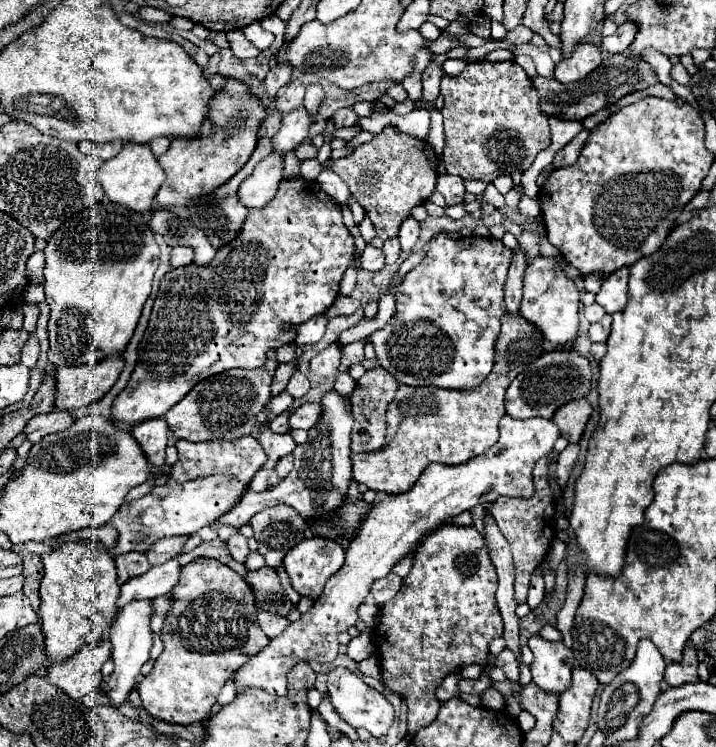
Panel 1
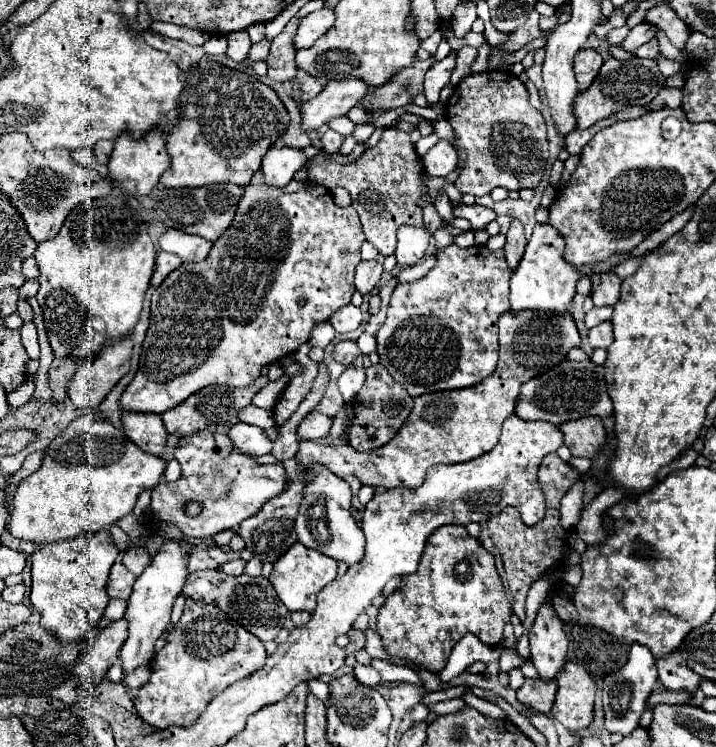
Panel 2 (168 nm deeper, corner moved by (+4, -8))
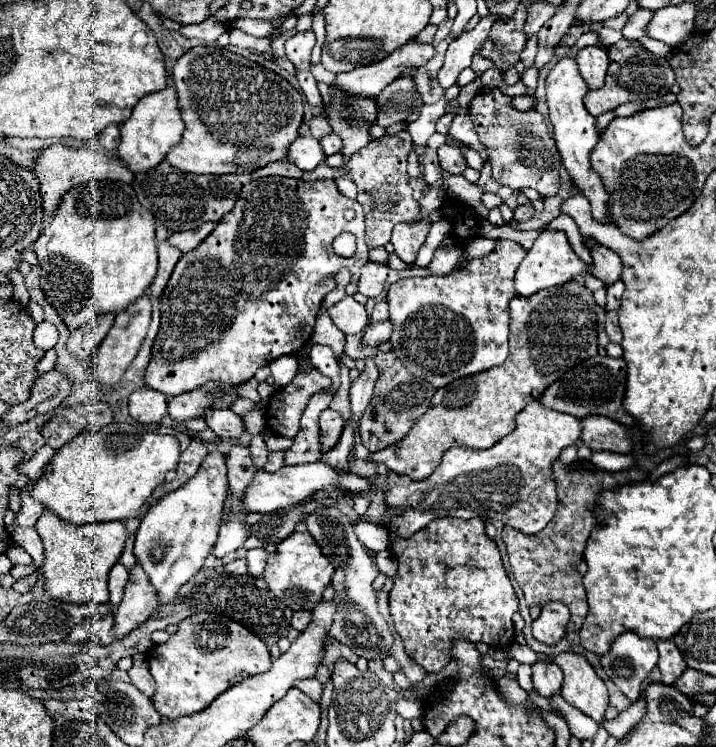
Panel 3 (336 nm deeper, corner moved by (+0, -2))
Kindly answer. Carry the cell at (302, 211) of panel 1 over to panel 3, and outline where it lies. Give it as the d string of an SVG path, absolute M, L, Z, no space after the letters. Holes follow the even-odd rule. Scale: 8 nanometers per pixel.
M263 177L247 181L233 211L221 219L201 247L185 253L175 265L175 271L159 299L161 329L145 373L147 387L165 395L181 395L205 385L207 381L241 385L249 381L259 367L269 365L273 359L301 351L313 335L323 297L337 287L335 275L343 267L351 271L351 283L345 287L347 295L357 293L359 269L369 261L369 249L363 241L363 217L363 207L355 199L347 199L333 179L307 183L289 177ZM347 207L355 209L353 221L345 221L343 217ZM339 233L357 235L357 251L349 259L339 257L333 251L333 239Z

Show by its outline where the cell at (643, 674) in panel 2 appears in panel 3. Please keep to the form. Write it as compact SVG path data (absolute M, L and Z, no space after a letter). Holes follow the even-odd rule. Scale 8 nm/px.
M631 631L621 633L613 641L613 647L601 655L601 665L623 695L629 701L637 701L641 695L641 683L657 665L655 641L641 639Z

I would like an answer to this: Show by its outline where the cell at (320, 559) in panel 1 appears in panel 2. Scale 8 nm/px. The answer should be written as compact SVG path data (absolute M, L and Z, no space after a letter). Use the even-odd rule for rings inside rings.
M297 543L283 557L279 557L275 561L275 569L273 569L273 575L269 577L269 581L271 581L279 599L285 603L285 607L289 611L309 611L309 613L313 613L317 593L329 581L333 581L335 577L337 577L337 561L333 561L331 557L321 555L315 549L309 549L301 543Z

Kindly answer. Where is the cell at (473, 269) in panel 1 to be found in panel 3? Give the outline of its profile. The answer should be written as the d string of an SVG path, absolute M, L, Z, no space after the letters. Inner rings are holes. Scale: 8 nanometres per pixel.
M497 241L489 255L467 261L463 269L457 269L447 277L429 275L395 281L387 291L387 303L389 319L393 321L391 345L397 359L413 375L433 383L433 387L445 387L459 377L501 365L509 353L509 301L517 295L513 287L513 275L523 257L525 251L515 241Z

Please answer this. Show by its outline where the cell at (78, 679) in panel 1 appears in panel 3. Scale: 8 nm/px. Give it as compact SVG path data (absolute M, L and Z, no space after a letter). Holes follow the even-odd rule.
M135 565L133 579L127 583L121 605L115 611L117 639L125 637L141 623L145 623L149 617L153 617L157 607L159 607L157 591L153 591L153 585L149 583L145 571L139 565Z

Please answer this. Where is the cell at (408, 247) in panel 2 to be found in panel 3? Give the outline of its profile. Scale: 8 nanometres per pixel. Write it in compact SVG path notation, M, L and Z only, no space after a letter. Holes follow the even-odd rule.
M423 221L417 225L397 223L397 227L393 227L391 243L393 243L395 253L401 261L405 261L409 265L415 261L419 247L425 243L429 227L431 227L431 221Z

